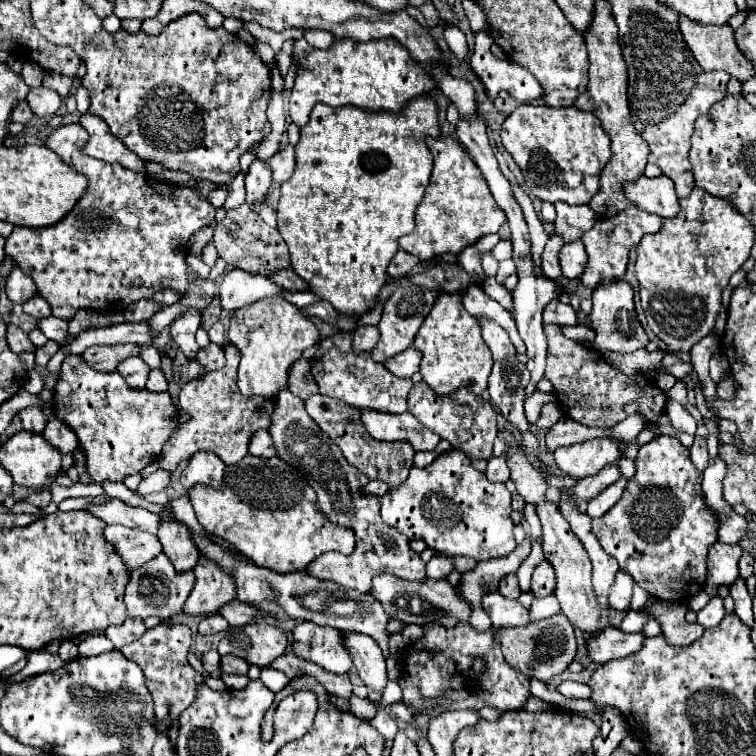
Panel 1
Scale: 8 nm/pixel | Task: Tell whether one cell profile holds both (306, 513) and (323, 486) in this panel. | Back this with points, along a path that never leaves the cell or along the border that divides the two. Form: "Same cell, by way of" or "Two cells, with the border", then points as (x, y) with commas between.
Two cells, with the border (290, 465), (296, 467), (305, 476), (307, 483), (316, 493), (316, 508), (331, 523), (345, 526)

